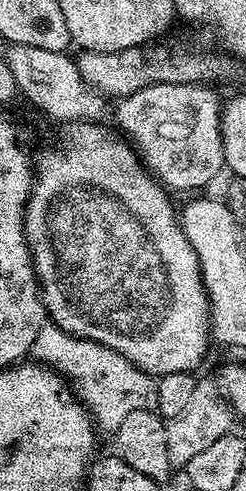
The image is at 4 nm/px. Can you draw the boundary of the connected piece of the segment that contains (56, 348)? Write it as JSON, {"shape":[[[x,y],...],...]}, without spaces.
{"shape":[[[50,320],[42,324],[30,355],[34,361],[46,364],[67,380],[102,431],[105,429],[107,433],[113,434],[126,415],[136,410],[156,409],[156,377],[140,370],[116,351],[91,339],[70,335]]]}

